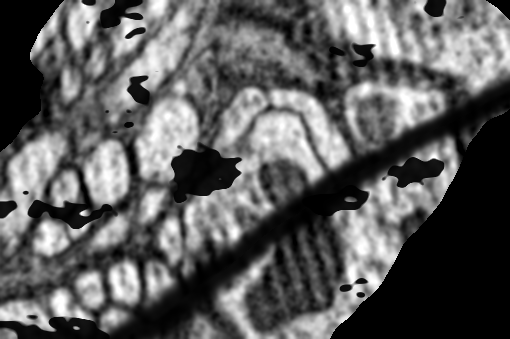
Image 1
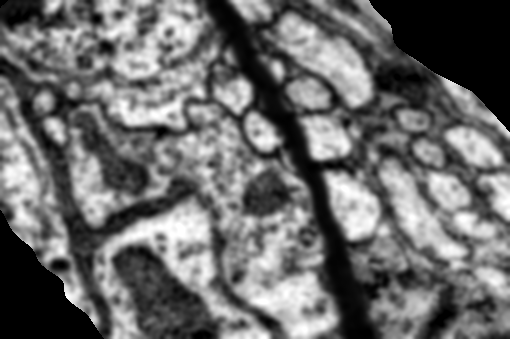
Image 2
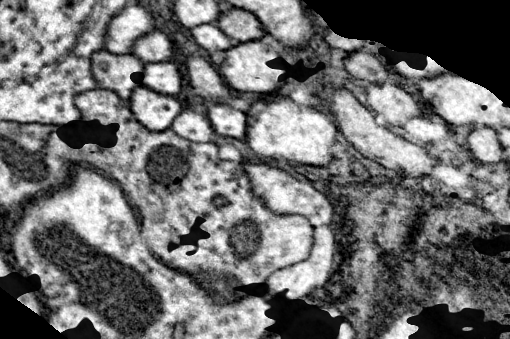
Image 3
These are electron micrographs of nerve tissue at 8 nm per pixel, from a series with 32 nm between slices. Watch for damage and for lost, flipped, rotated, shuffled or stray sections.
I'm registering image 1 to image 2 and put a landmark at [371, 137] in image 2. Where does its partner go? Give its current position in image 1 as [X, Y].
[97, 121]

